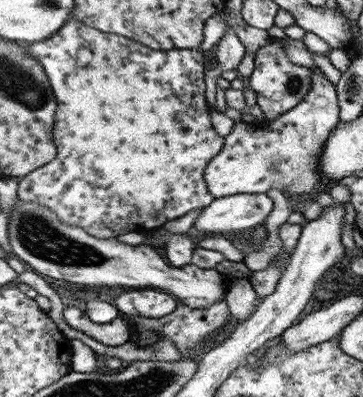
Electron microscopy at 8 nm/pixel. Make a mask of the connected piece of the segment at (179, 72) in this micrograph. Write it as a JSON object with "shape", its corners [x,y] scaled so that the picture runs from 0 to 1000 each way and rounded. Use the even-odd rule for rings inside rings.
{"shape":[[[190,45],[179,50],[174,65],[157,76],[157,81],[146,81],[146,88],[135,91],[129,98],[118,98],[105,106],[91,108],[50,108],[63,111],[69,118],[69,134],[74,139],[85,139],[85,149],[96,149],[107,164],[113,164],[113,174],[124,179],[124,189],[129,189],[129,199],[135,199],[135,209],[140,209],[140,229],[146,229],[146,244],[152,244],[152,259],[157,259],[157,270],[152,270],[152,310],[146,310],[146,360],[152,363],[154,393],[113,421],[94,426],[74,436],[74,441],[55,443],[47,453],[44,466],[44,496],[52,504],[69,504],[69,509],[96,509],[102,514],[113,514],[135,529],[146,531],[146,539],[157,542],[157,549],[168,554],[168,559],[212,572],[223,572],[226,579],[234,579],[240,589],[278,599],[278,602],[300,602],[317,599],[322,592],[339,592],[339,587],[355,587],[355,582],[372,582],[372,587],[397,587],[410,589],[413,584],[424,584],[433,577],[444,574],[452,562],[460,557],[477,557],[477,552],[488,552],[488,547],[499,547],[499,542],[510,542],[515,531],[526,531],[526,526],[559,526],[570,521],[590,499],[573,481],[559,456],[559,433],[576,403],[587,401],[587,393],[598,390],[617,363],[617,345],[603,343],[592,327],[587,327],[581,317],[581,305],[576,305],[576,282],[579,272],[570,267],[565,254],[565,244],[559,239],[565,229],[565,212],[559,212],[559,144],[554,141],[554,131],[537,126],[499,123],[499,121],[477,121],[466,128],[438,128],[424,126],[416,118],[399,118],[388,113],[388,108],[350,98],[333,88],[289,83],[253,68],[223,58],[223,50],[209,50],[201,45]]]}

